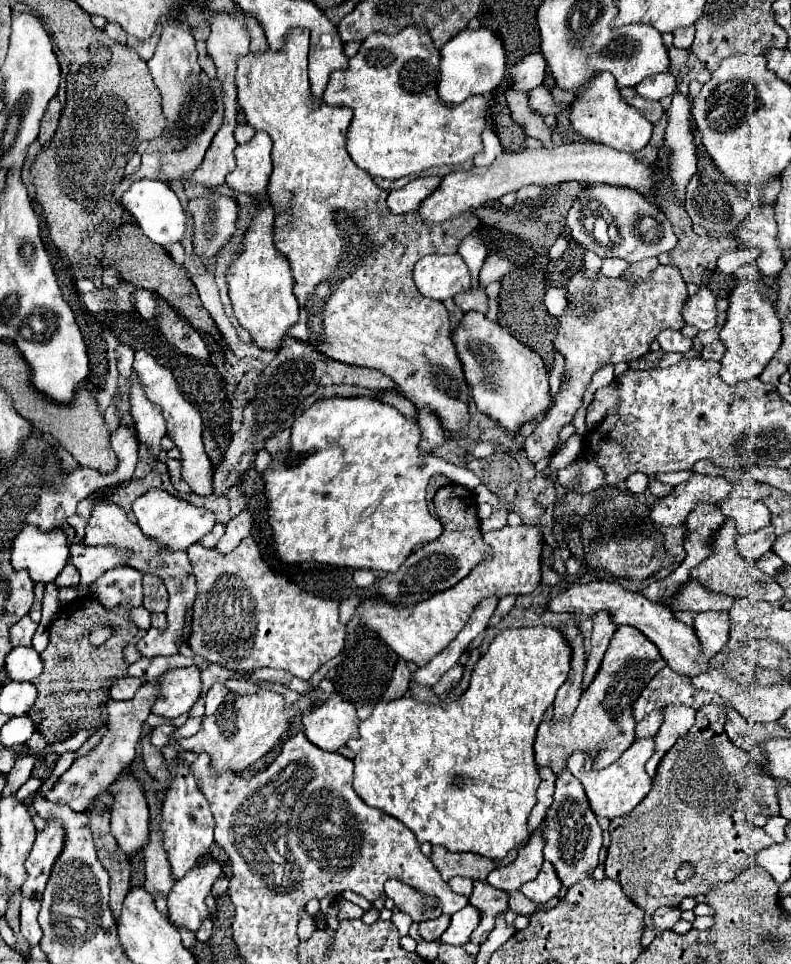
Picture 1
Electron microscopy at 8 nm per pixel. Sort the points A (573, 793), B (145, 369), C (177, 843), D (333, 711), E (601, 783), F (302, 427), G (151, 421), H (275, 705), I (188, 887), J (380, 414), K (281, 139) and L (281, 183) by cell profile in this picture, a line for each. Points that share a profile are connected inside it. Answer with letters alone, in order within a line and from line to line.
A
B
C
D
E
F J
G
H
I
K L

